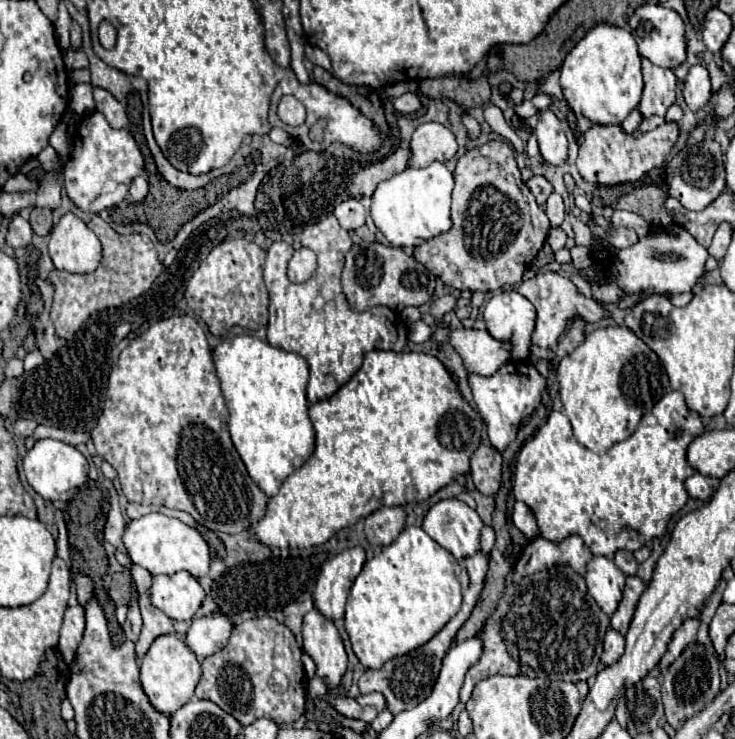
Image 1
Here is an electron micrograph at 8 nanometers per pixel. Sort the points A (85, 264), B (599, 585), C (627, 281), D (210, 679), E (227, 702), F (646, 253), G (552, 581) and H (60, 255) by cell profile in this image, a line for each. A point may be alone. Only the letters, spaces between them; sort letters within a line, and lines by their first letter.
A H
B
C F
D E
G

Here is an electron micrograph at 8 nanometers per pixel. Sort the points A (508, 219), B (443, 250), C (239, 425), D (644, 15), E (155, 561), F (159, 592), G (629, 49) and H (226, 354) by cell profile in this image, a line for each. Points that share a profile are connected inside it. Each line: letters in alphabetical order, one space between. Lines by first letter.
A B
C H
D
E
F
G

